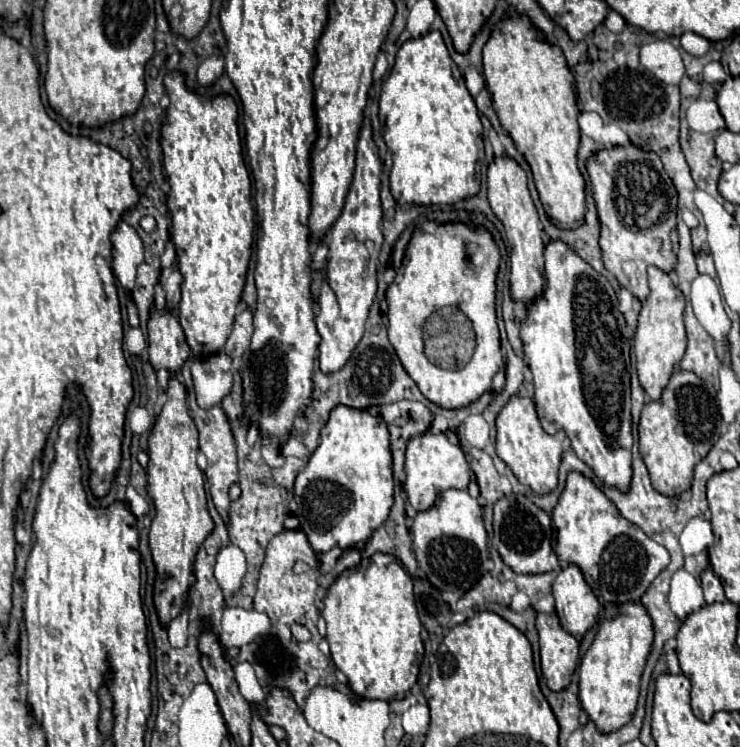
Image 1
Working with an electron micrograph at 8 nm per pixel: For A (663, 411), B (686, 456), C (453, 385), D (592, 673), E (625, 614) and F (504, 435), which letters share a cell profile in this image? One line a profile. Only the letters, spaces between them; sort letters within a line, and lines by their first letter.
A B
C
D E
F

